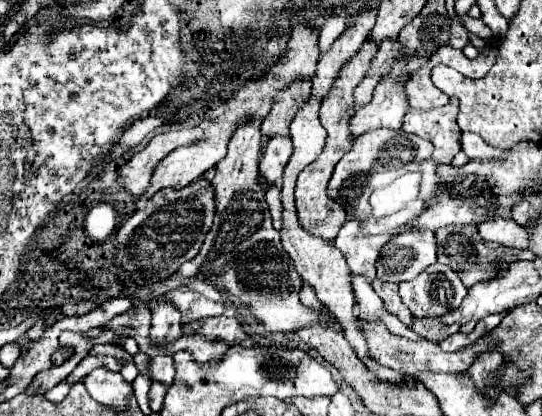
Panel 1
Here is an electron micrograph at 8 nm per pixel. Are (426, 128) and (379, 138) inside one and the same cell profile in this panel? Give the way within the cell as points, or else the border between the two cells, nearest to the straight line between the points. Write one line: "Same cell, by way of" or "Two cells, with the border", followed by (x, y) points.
Two cells, with the border (401, 130), (404, 130), (406, 133), (417, 135), (418, 137), (428, 140), (430, 143), (432, 143), (432, 157), (435, 159), (435, 162), (439, 164)

